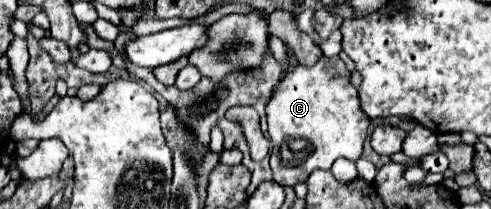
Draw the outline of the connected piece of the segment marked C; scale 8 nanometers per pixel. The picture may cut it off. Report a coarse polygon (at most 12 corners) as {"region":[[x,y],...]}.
{"region":[[338,56],[298,66],[266,106],[274,180],[296,186],[370,126]]}

